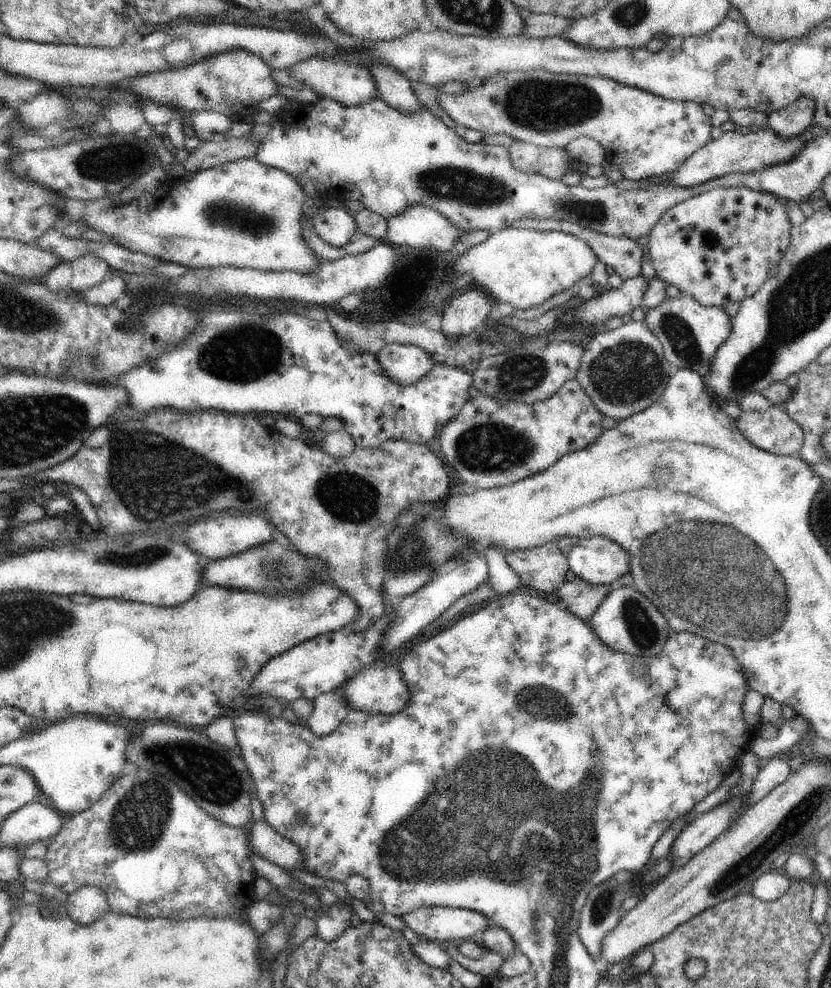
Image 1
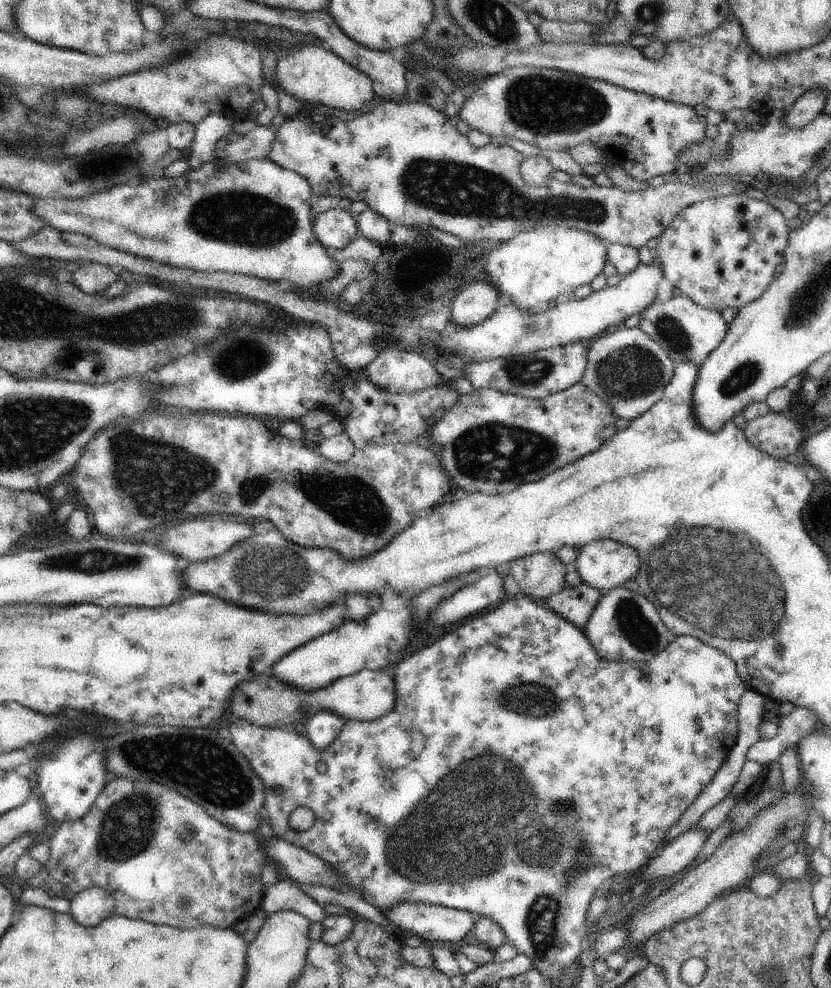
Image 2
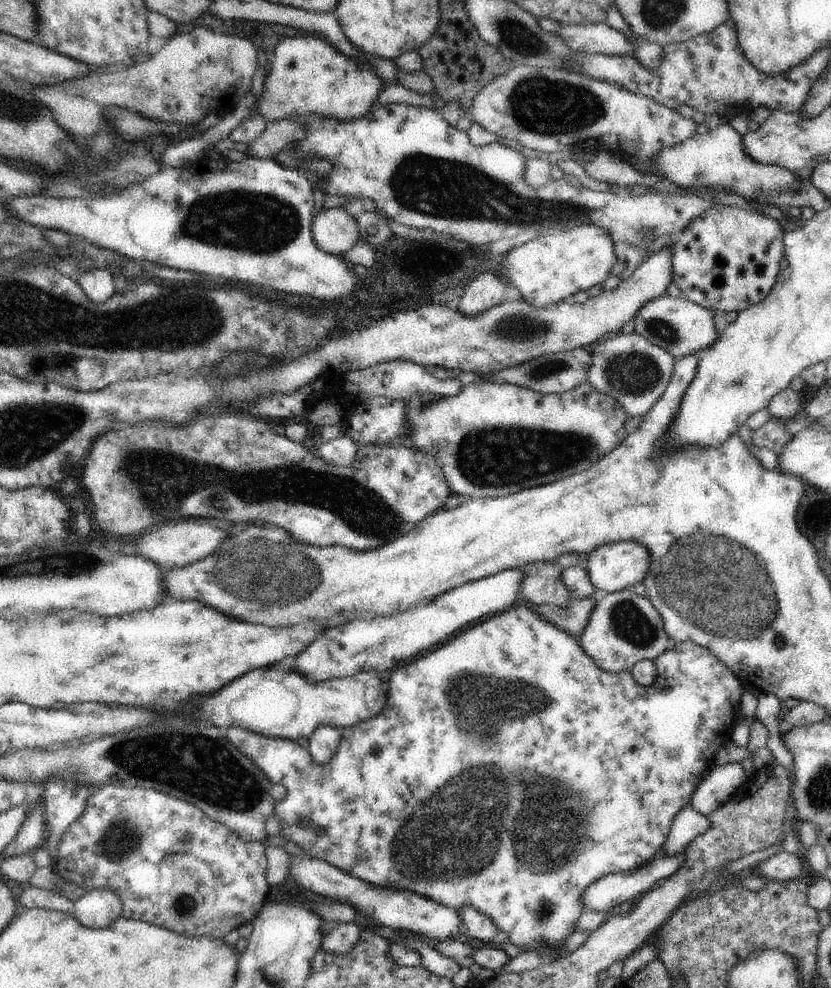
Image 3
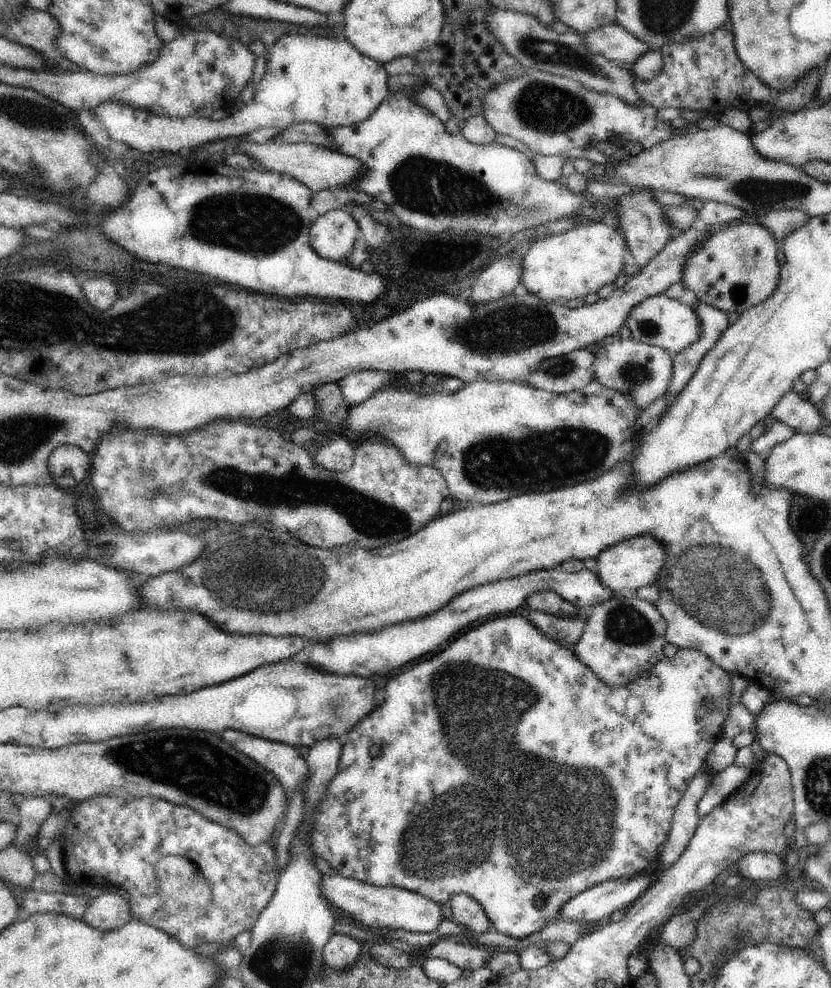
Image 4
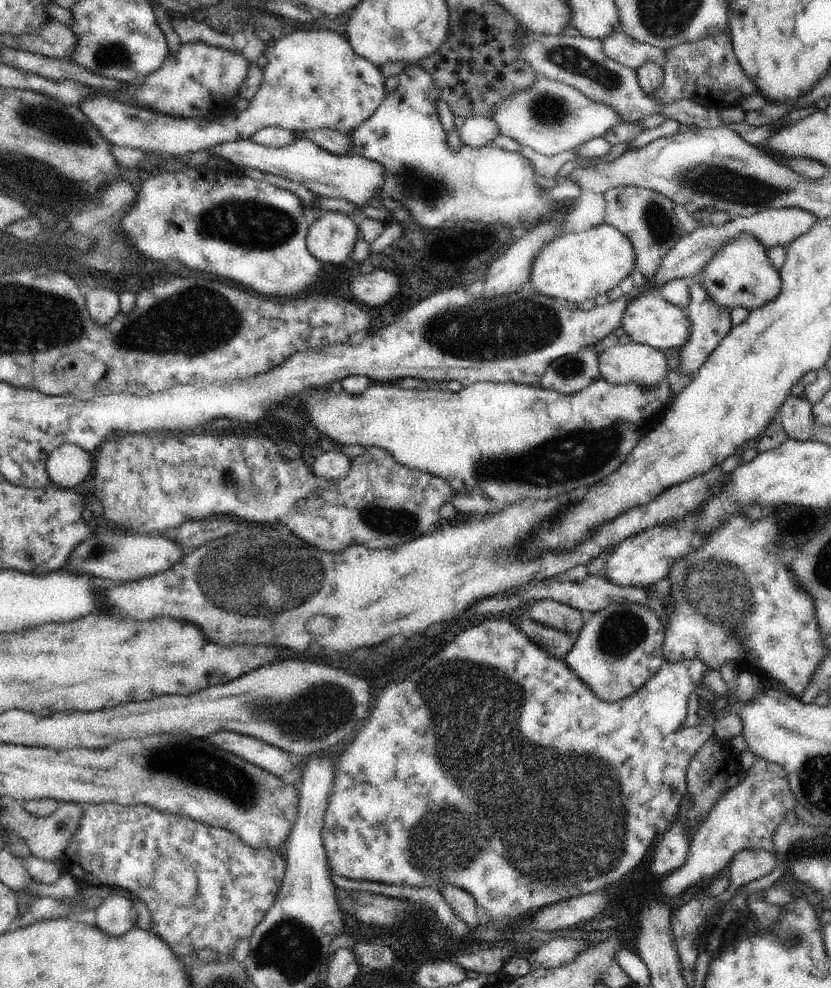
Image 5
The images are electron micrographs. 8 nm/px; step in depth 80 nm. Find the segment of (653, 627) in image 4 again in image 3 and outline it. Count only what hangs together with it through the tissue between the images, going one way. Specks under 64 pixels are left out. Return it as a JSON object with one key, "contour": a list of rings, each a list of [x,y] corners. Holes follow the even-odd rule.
{"contour":[[[624,589],[598,598],[578,644],[601,672],[620,674],[630,673],[640,660],[654,662],[671,647],[672,642],[666,634],[660,613],[652,606],[650,599]]]}

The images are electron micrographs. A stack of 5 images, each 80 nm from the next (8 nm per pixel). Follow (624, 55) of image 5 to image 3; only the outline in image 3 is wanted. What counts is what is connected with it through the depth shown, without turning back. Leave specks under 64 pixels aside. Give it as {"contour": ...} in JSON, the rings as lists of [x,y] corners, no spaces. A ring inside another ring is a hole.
{"contour":[[[605,22],[597,25],[564,25],[555,33],[563,36],[575,51],[620,57],[634,56],[634,44],[630,38]]]}

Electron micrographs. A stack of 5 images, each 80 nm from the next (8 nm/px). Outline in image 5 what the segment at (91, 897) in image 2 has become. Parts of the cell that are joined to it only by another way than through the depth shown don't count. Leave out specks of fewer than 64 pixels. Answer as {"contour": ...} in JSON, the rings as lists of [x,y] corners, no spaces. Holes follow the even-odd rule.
{"contour":[[[121,892],[103,899],[96,910],[95,926],[110,936],[124,936],[137,926],[138,910],[129,895]]]}

